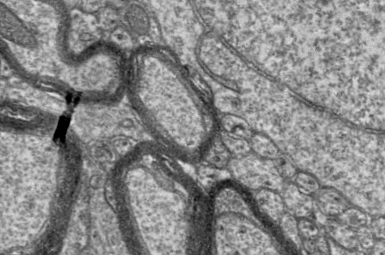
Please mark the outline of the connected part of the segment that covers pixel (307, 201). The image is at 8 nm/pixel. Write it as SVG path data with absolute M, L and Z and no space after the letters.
M286 181L280 193L285 211L296 219L306 219L313 222L318 228L324 228L329 220L317 204L313 195L302 191L293 181Z

